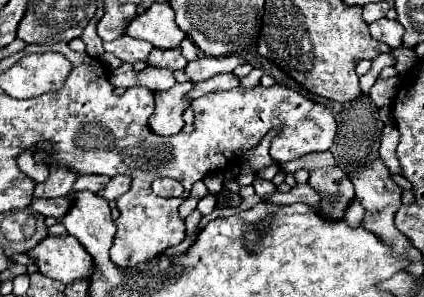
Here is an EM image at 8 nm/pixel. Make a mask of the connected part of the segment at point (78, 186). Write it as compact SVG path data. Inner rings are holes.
M83 174L77 176L75 184L73 184L73 192L81 192L81 190L89 190L89 192L99 192L101 188L105 188L109 182L107 176L95 176L95 174Z

